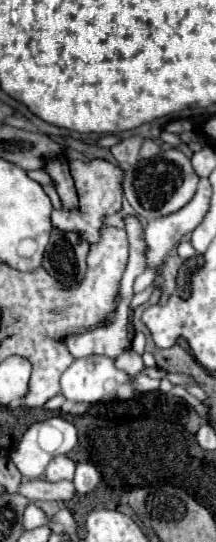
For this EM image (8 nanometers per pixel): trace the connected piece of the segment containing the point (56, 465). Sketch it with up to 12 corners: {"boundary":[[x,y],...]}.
{"boundary":[[53,457],[45,469],[47,481],[73,479],[75,463]]}

